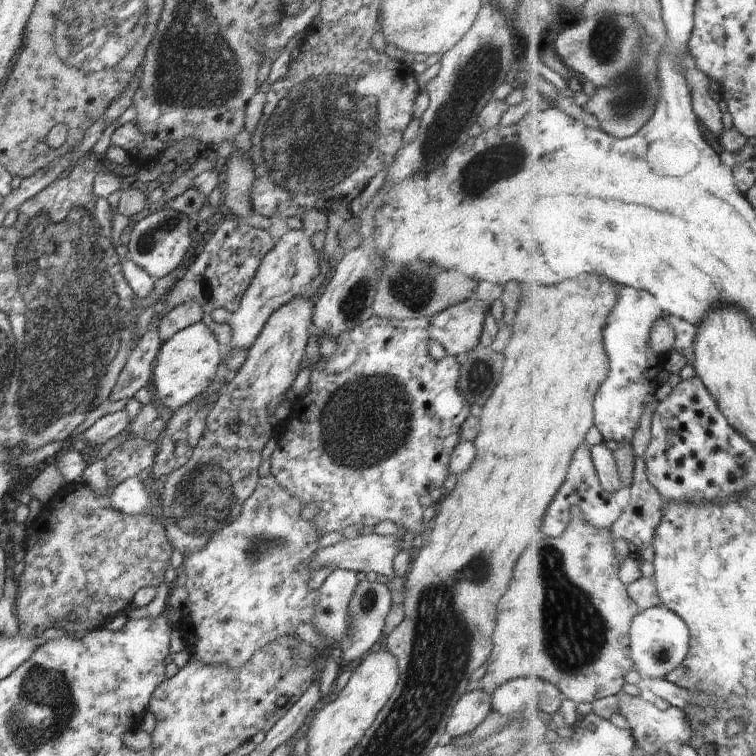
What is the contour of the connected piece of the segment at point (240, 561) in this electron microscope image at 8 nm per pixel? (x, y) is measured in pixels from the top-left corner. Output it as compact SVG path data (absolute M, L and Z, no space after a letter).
M267 475L264 478L258 480L258 484L252 491L252 494L243 502L243 508L240 516L233 522L227 525L221 525L218 529L212 530L208 536L208 544L199 552L190 556L187 556L183 560L183 567L186 569L186 590L188 590L188 598L185 602L185 606L180 609L179 612L179 631L183 638L183 642L186 644L186 648L190 651L190 654L194 659L202 661L208 664L225 664L228 665L234 672L239 671L241 666L249 661L255 650L262 648L265 644L276 641L278 636L292 636L300 642L306 642L306 631L309 627L311 619L315 615L315 603L319 595L318 589L308 588L308 578L310 578L311 566L309 561L311 556L318 552L321 547L318 543L318 538L322 536L323 532L315 529L314 523L302 519L300 515L304 508L302 504L295 496L292 496L283 486L278 484L278 481L274 476Z

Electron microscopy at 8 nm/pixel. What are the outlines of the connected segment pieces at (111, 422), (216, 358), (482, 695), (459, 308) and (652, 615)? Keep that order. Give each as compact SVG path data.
M125 409L108 413L100 417L92 426L83 432L81 437L88 446L100 447L110 438L114 438L124 429L128 429L131 423L128 421L128 413Z
M202 322L187 326L161 344L155 358L150 389L155 397L173 411L207 390L217 377L224 354L214 333Z
M482 689L466 691L454 706L446 725L445 739L452 740L471 733L482 724L491 710L491 695Z
M473 297L442 310L429 319L429 336L436 340L448 355L457 357L462 352L470 352L479 346L482 324L485 319L486 303Z
M662 604L648 610L642 610L634 618L630 638L633 639L633 657L635 668L642 677L666 679L689 657L693 634L689 623L675 610Z

